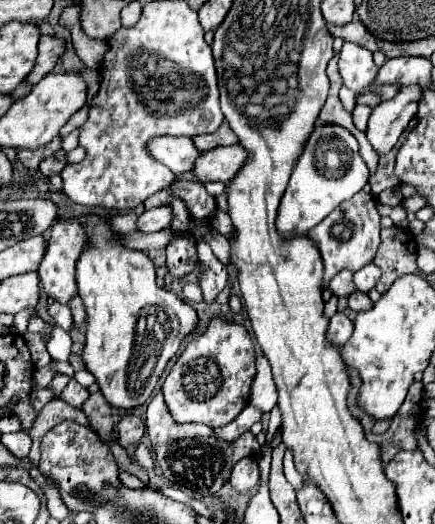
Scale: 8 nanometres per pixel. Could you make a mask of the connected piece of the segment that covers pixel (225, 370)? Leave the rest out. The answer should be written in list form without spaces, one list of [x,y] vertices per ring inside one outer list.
[[[211,318],[205,332],[193,336],[163,382],[165,402],[177,422],[215,426],[229,424],[245,404],[255,378],[255,348],[245,326]]]

